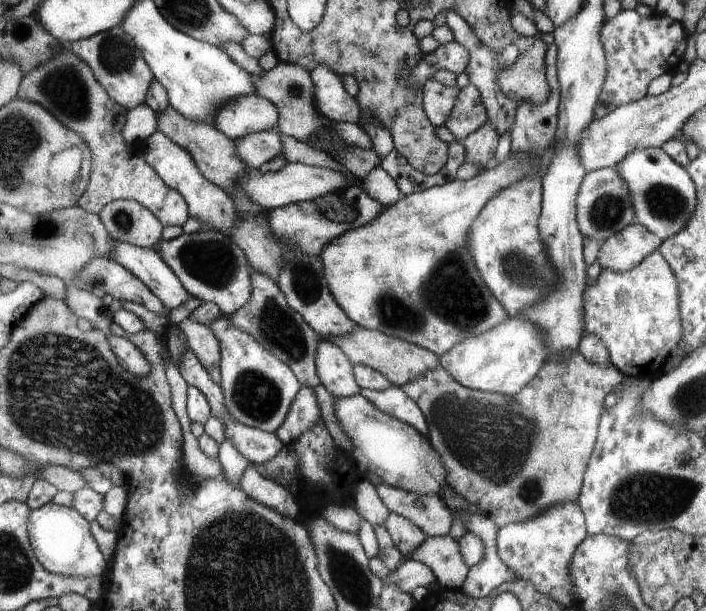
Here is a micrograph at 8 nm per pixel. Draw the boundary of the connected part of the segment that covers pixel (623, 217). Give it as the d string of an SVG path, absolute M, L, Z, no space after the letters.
M614 167L597 169L582 178L577 199L577 223L583 236L599 243L604 242L633 223L635 218L633 198L630 197L630 191Z

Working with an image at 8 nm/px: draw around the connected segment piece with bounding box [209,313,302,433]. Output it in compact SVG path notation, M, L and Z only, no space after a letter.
M220 313L209 325L221 344L221 390L225 398L221 400L223 414L232 416L236 422L265 432L274 432L285 422L294 398L300 393L302 385L297 376L274 356L268 348L252 338L246 330L240 330L230 322L228 314Z

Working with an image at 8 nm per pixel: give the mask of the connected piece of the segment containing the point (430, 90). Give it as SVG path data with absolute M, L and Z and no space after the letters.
M430 77L426 80L422 90L426 117L430 123L436 126L443 126L446 118L450 116L450 110L454 107L454 100L460 94L460 88L445 86Z

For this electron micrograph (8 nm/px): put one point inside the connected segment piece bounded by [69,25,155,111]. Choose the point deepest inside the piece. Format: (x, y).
(119, 65)

